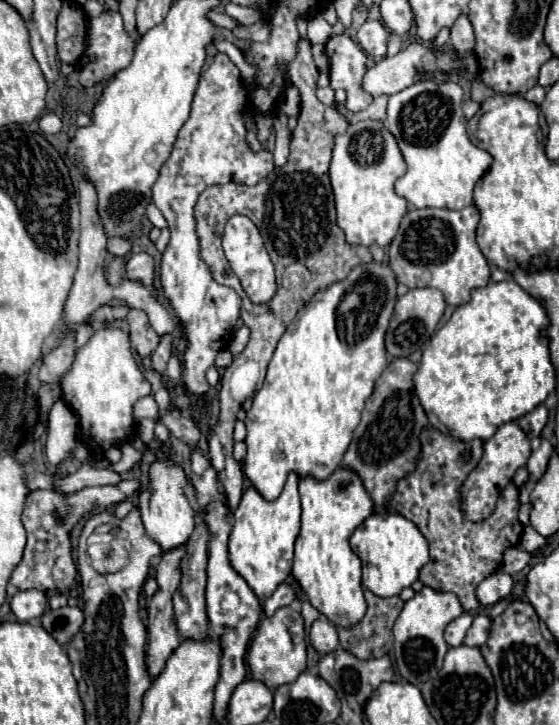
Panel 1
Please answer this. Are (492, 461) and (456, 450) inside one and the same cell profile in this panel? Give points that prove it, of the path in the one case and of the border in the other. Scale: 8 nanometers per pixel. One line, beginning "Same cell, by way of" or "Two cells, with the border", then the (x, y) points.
Two cells, with the border (484, 441), (484, 455), (482, 455), (480, 464), (467, 476), (461, 488), (463, 509)

